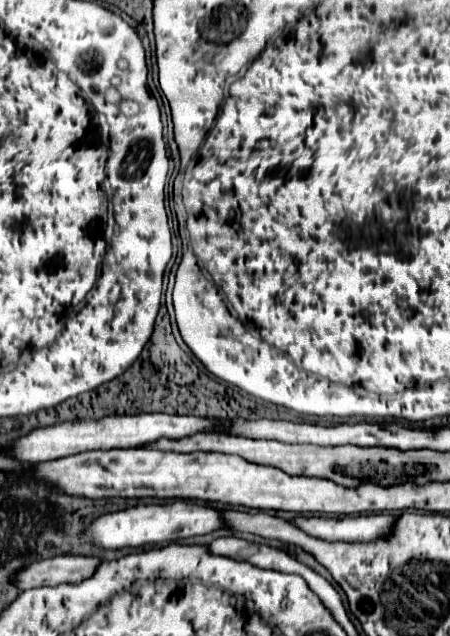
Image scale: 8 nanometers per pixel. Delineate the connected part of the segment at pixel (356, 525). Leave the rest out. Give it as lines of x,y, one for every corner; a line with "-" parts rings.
373,514
355,518
295,518
293,522
311,536
327,542
373,542
391,532
397,516

